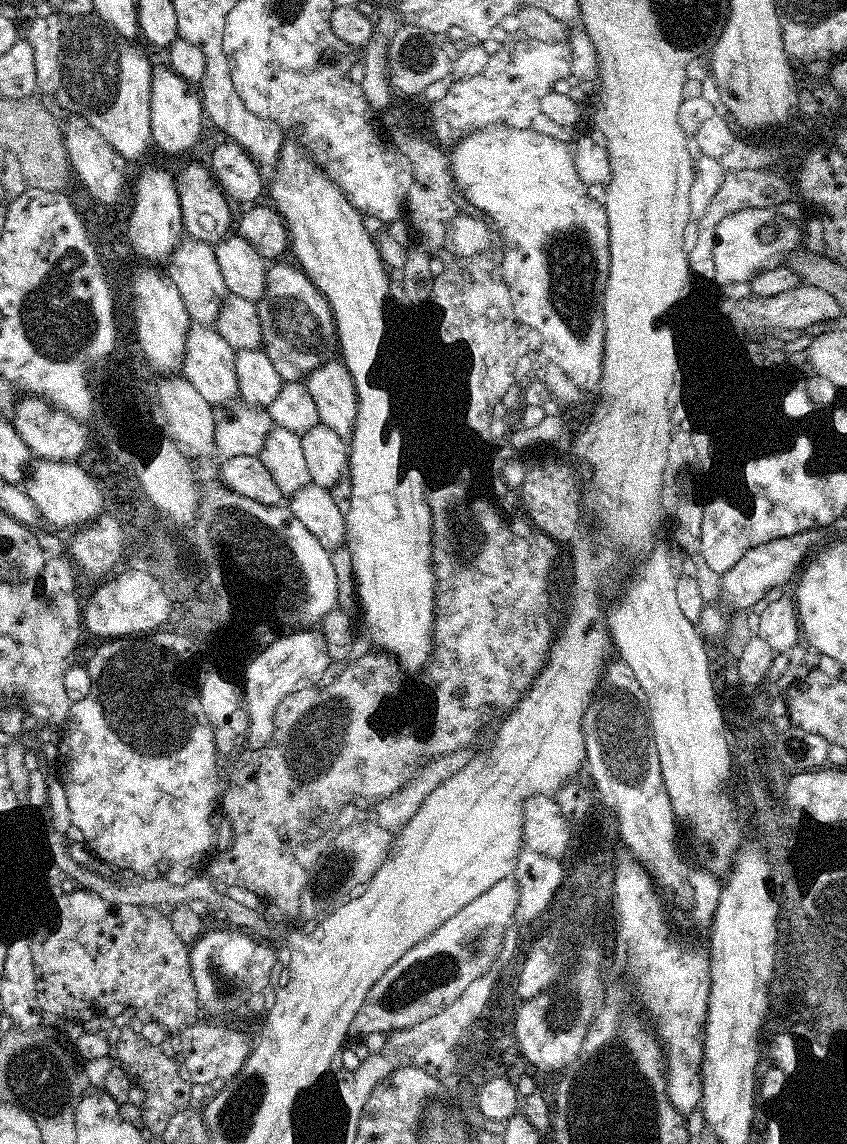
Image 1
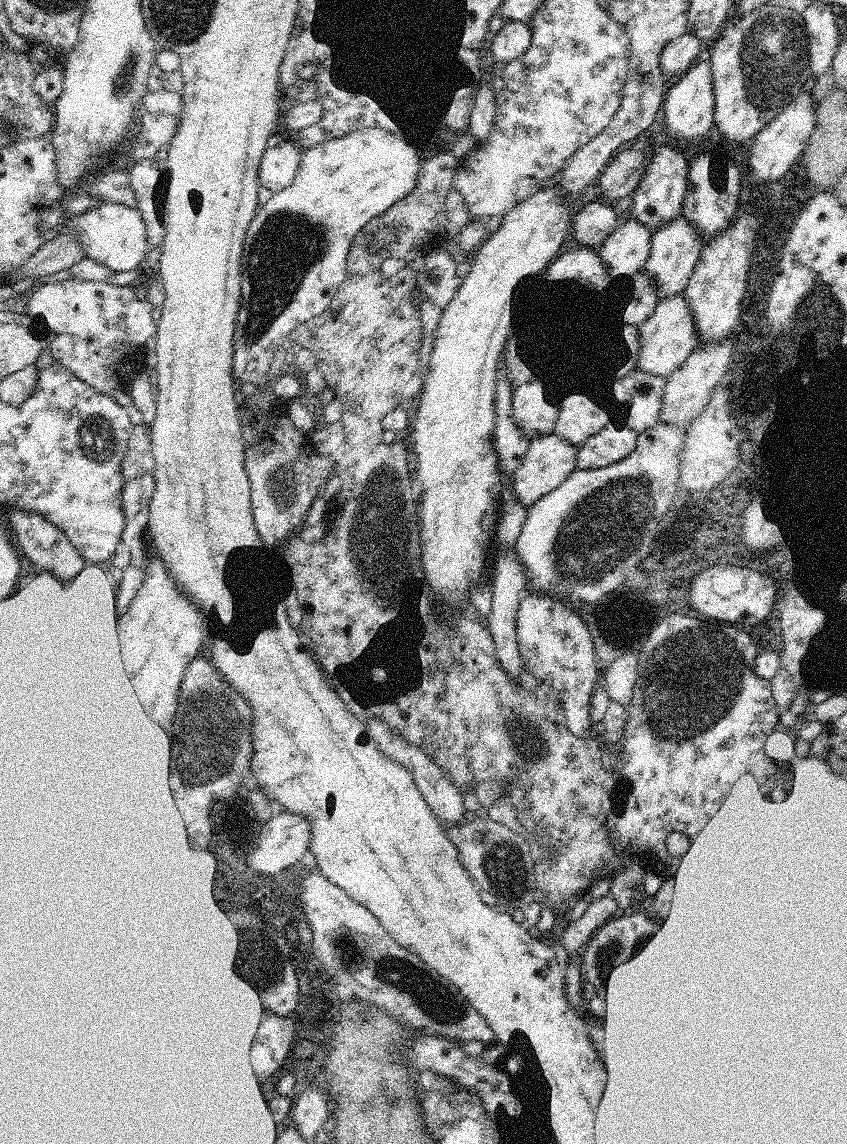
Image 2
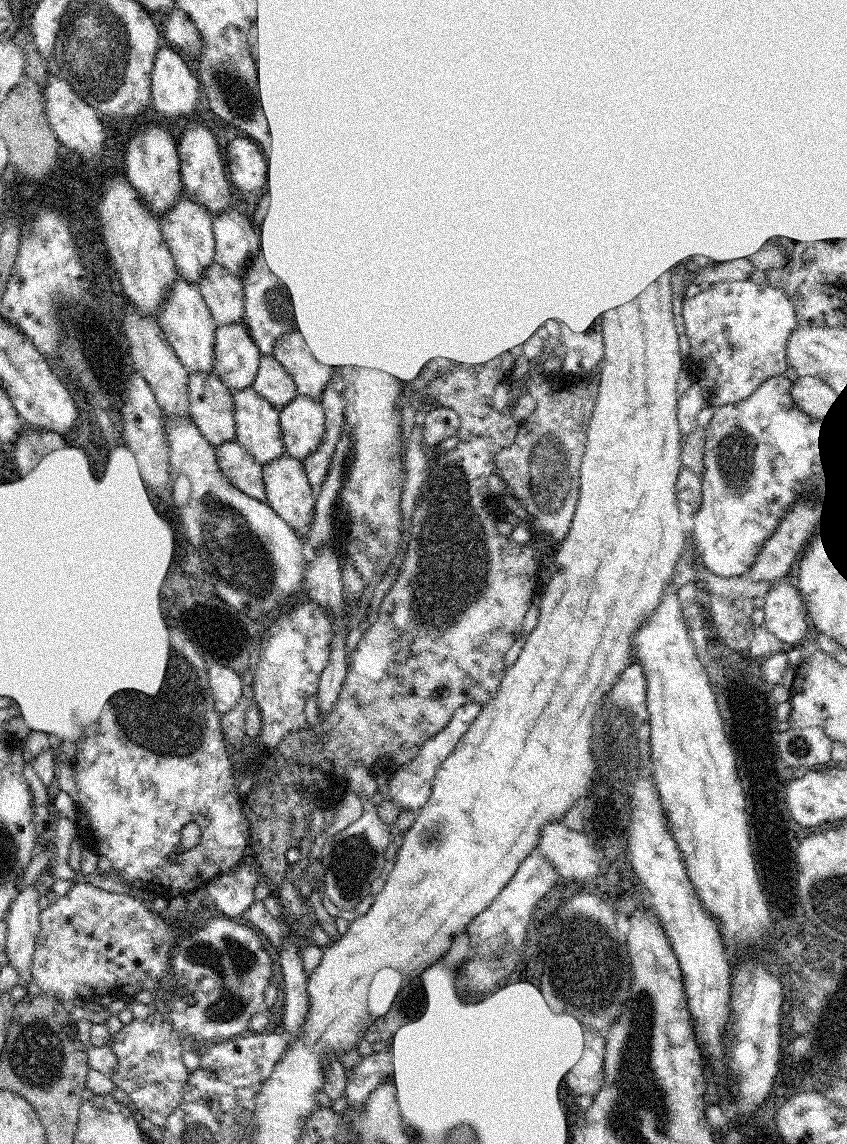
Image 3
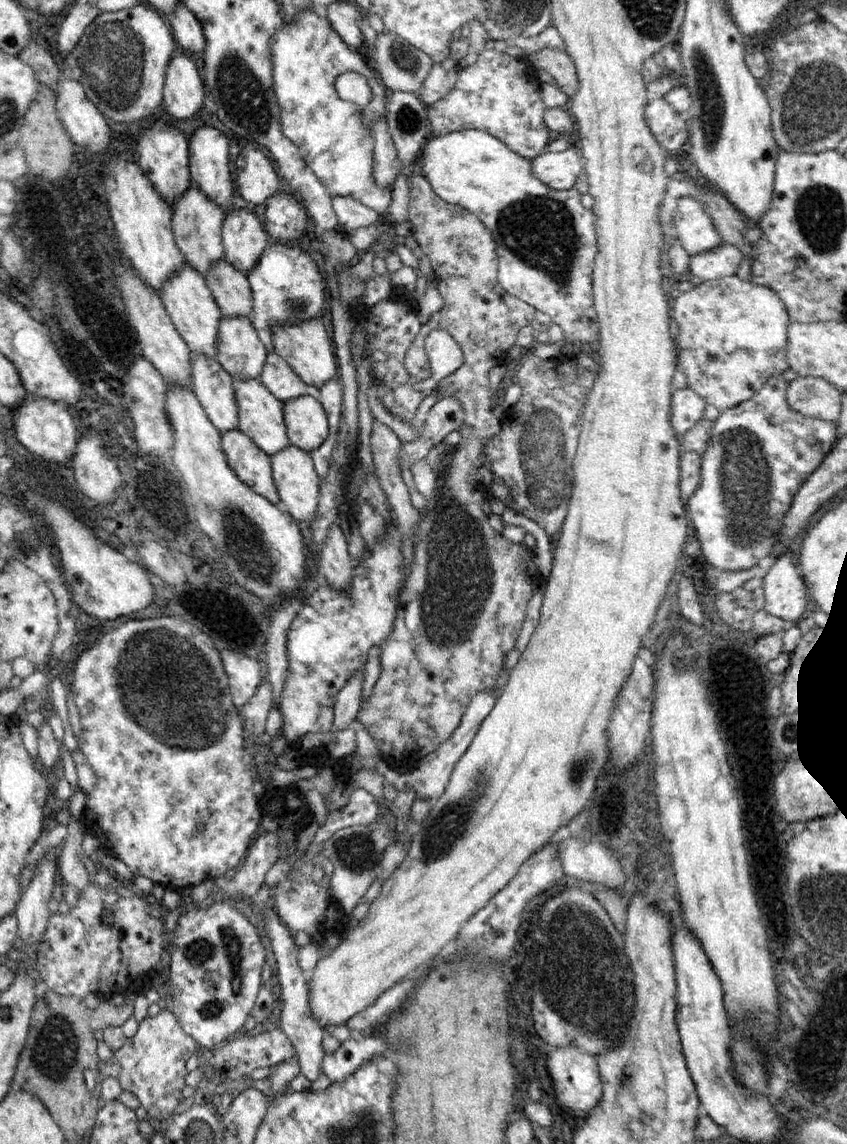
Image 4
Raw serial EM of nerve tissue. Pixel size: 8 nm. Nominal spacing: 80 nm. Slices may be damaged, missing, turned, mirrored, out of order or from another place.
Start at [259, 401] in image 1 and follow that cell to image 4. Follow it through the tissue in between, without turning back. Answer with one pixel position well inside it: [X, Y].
[240, 351]

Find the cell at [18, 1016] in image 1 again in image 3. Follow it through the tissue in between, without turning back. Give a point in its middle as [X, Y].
[23, 922]

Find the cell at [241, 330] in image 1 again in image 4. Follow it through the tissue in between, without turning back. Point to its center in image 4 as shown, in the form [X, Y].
[230, 288]

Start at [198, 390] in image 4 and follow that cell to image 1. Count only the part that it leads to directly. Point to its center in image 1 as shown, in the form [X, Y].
[241, 427]

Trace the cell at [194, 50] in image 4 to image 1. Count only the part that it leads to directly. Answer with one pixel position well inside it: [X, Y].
[186, 58]

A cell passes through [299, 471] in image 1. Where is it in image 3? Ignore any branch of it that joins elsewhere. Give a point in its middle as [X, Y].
[258, 425]

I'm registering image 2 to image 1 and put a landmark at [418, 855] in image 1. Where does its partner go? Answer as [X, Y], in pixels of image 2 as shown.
[429, 862]

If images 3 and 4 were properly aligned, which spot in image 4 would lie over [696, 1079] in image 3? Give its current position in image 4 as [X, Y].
[685, 1095]

